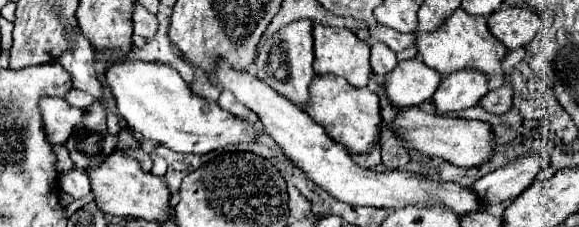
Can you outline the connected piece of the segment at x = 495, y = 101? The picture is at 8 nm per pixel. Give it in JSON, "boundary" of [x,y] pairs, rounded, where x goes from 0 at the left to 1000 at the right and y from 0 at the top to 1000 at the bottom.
{"boundary":[[[867,374],[867,383],[846,401],[839,427],[832,427],[829,471],[836,471],[843,498],[853,498],[853,507],[877,498],[877,480],[884,471],[884,383]]]}

